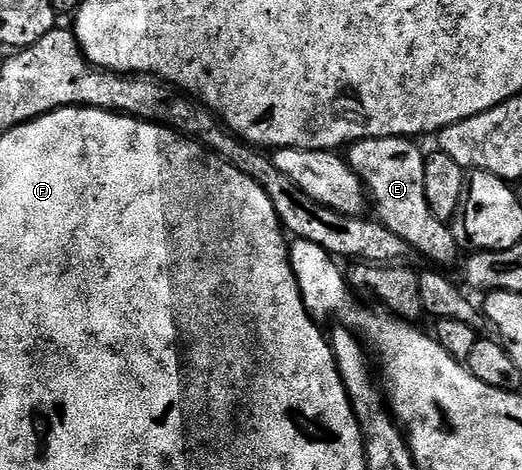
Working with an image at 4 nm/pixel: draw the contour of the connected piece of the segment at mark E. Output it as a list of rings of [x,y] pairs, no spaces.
[[[366,138],[352,142],[345,157],[355,175],[363,181],[373,210],[375,206],[374,217],[389,228],[389,232],[397,232],[412,251],[417,250],[428,258],[431,261],[428,263],[448,268],[460,261],[461,243],[454,229],[433,216],[433,208],[429,208],[429,200],[425,196],[427,159],[424,151],[419,151],[415,144],[410,138]]]

